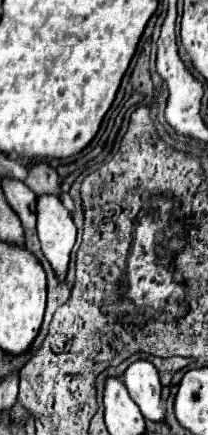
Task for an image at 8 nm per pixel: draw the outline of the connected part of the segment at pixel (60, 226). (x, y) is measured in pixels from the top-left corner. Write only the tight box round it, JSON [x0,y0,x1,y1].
[37,196,75,280]

